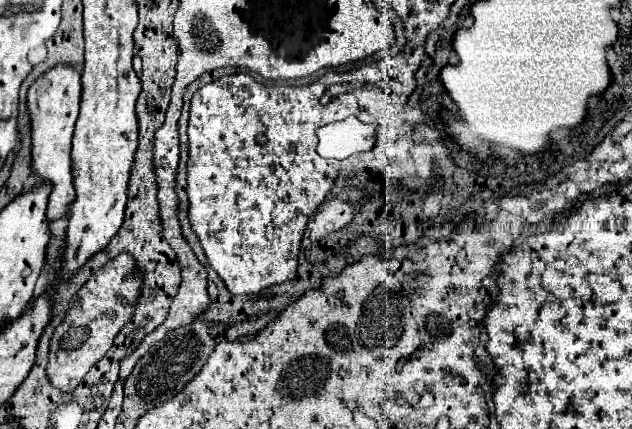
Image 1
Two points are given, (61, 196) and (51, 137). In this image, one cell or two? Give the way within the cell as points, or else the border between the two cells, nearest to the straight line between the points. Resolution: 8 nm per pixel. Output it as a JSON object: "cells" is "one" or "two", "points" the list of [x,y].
{"cells":"one","points":[[59,167]]}

